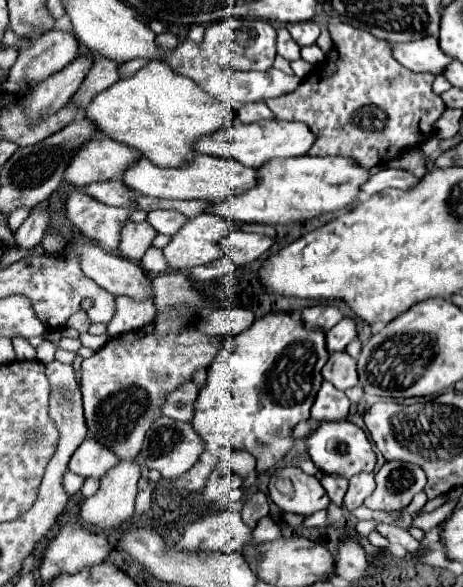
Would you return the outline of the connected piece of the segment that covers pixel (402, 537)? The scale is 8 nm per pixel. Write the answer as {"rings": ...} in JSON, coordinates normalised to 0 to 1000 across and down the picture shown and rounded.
{"rings":[[[821,889],[816,905],[821,905],[842,925],[864,925],[877,939],[898,939],[903,928],[907,928],[881,905],[868,905],[868,901],[851,898],[851,894],[834,894],[834,891]]]}

